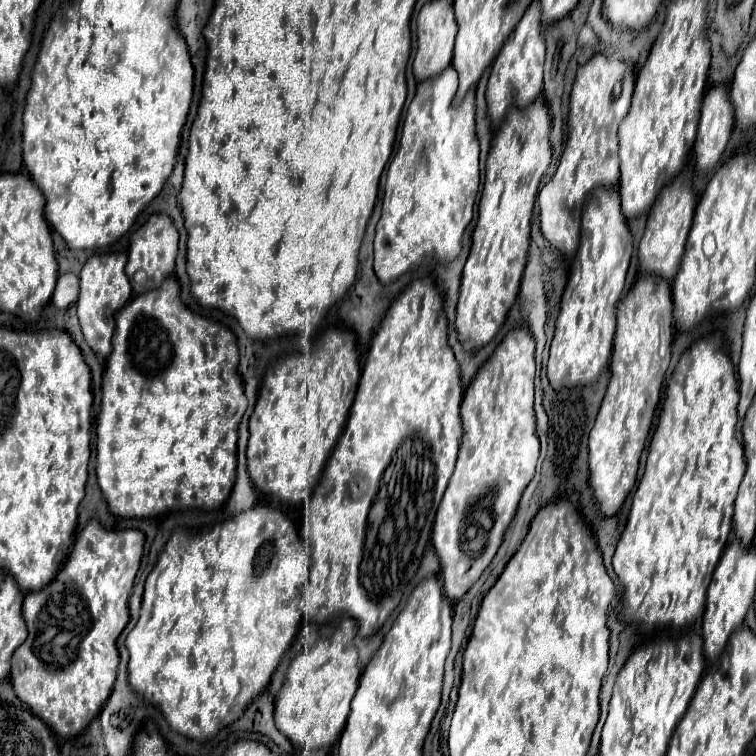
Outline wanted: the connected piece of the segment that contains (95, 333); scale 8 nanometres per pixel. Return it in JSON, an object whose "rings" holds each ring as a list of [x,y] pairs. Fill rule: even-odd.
{"rings":[[[105,253],[92,256],[81,271],[81,291],[77,299],[77,317],[89,347],[97,357],[107,359],[111,353],[111,335],[115,329],[115,313],[131,299],[131,283],[125,275],[127,253]]]}

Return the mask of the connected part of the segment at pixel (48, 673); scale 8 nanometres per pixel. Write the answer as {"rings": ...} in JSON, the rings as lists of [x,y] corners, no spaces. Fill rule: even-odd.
{"rings":[[[91,519],[77,535],[67,563],[57,573],[53,583],[41,591],[31,591],[25,595],[23,617],[29,629],[29,637],[13,655],[11,683],[15,695],[27,703],[33,713],[43,719],[47,727],[59,737],[73,737],[83,733],[103,707],[103,701],[107,701],[111,695],[111,685],[115,683],[119,663],[115,641],[129,623],[129,597],[141,563],[143,543],[145,535],[137,529],[113,531],[105,529],[97,519]]]}

